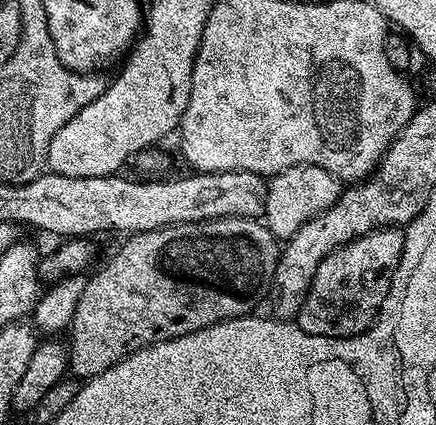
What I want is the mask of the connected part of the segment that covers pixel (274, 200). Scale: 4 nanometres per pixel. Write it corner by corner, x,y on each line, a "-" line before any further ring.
299,164
276,173
268,180
266,210
262,220
273,232
277,241
287,242
306,222
313,220
319,212
325,212
334,202
338,202
342,191
342,181
330,170
322,170
317,164

